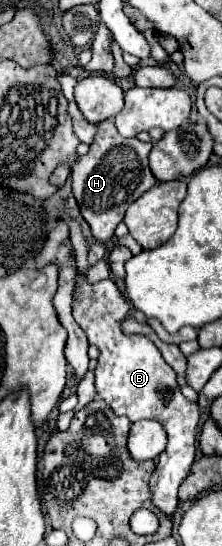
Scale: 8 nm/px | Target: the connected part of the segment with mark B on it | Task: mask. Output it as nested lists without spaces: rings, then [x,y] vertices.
[[[77,268],[75,294],[73,294],[73,318],[87,334],[89,344],[99,348],[99,364],[95,368],[97,394],[113,408],[115,414],[127,416],[131,422],[151,418],[163,424],[169,446],[159,456],[159,464],[149,480],[151,502],[167,516],[171,516],[179,504],[177,488],[187,478],[189,466],[195,460],[195,430],[199,424],[199,406],[189,404],[179,390],[177,374],[163,360],[157,346],[143,334],[125,334],[121,324],[129,318],[131,304],[121,294],[117,284],[107,278],[91,284],[87,276]]]

